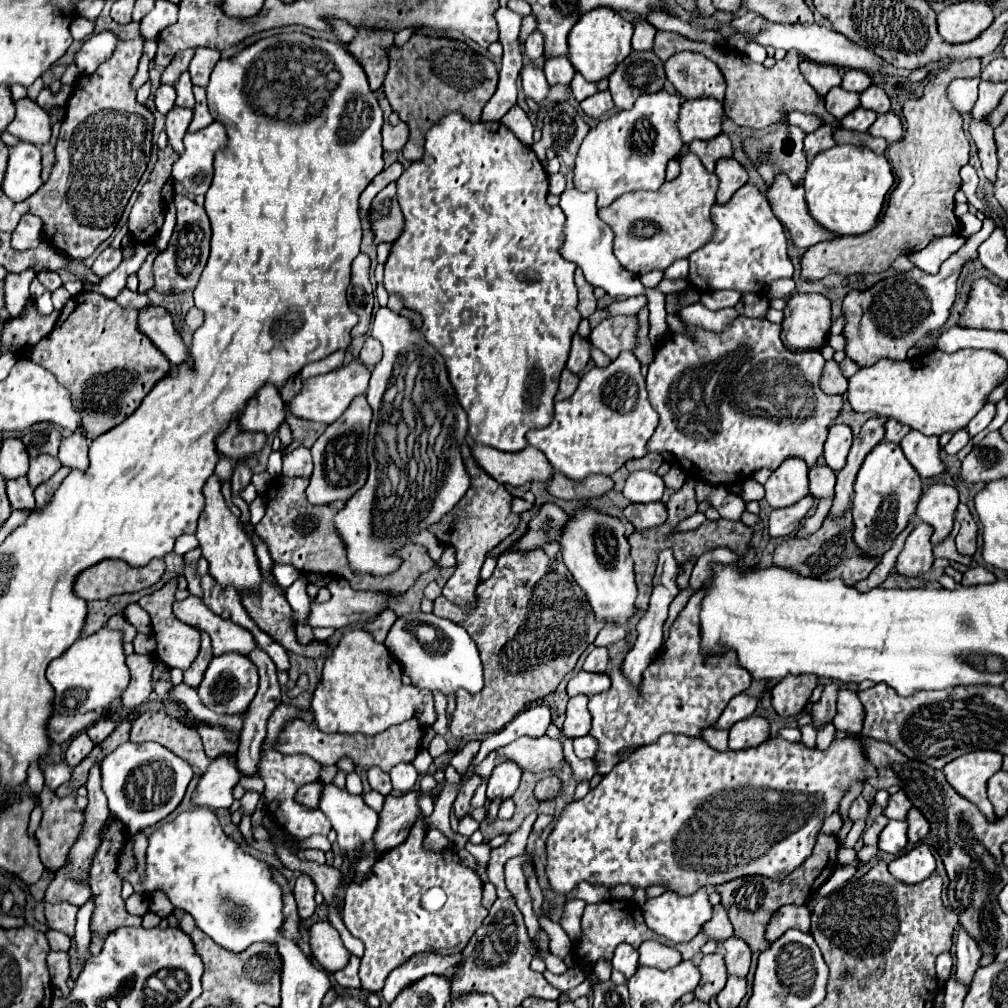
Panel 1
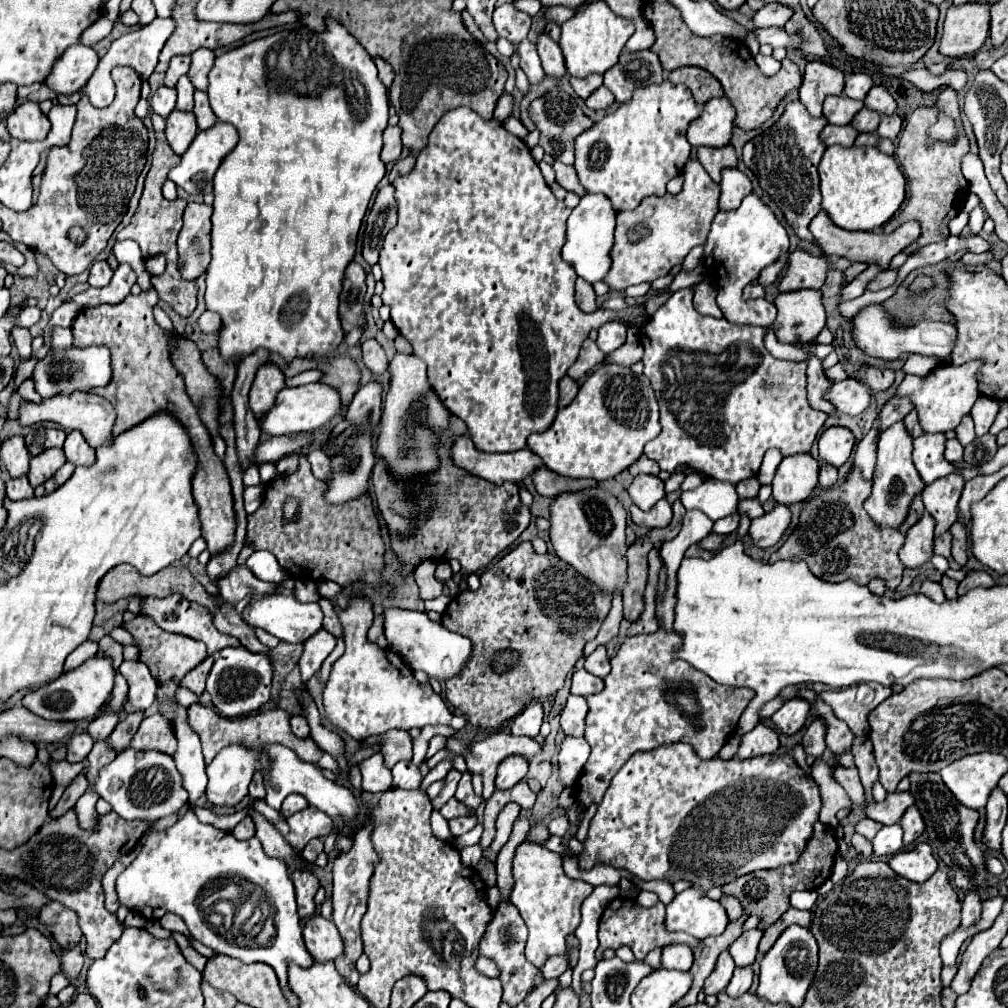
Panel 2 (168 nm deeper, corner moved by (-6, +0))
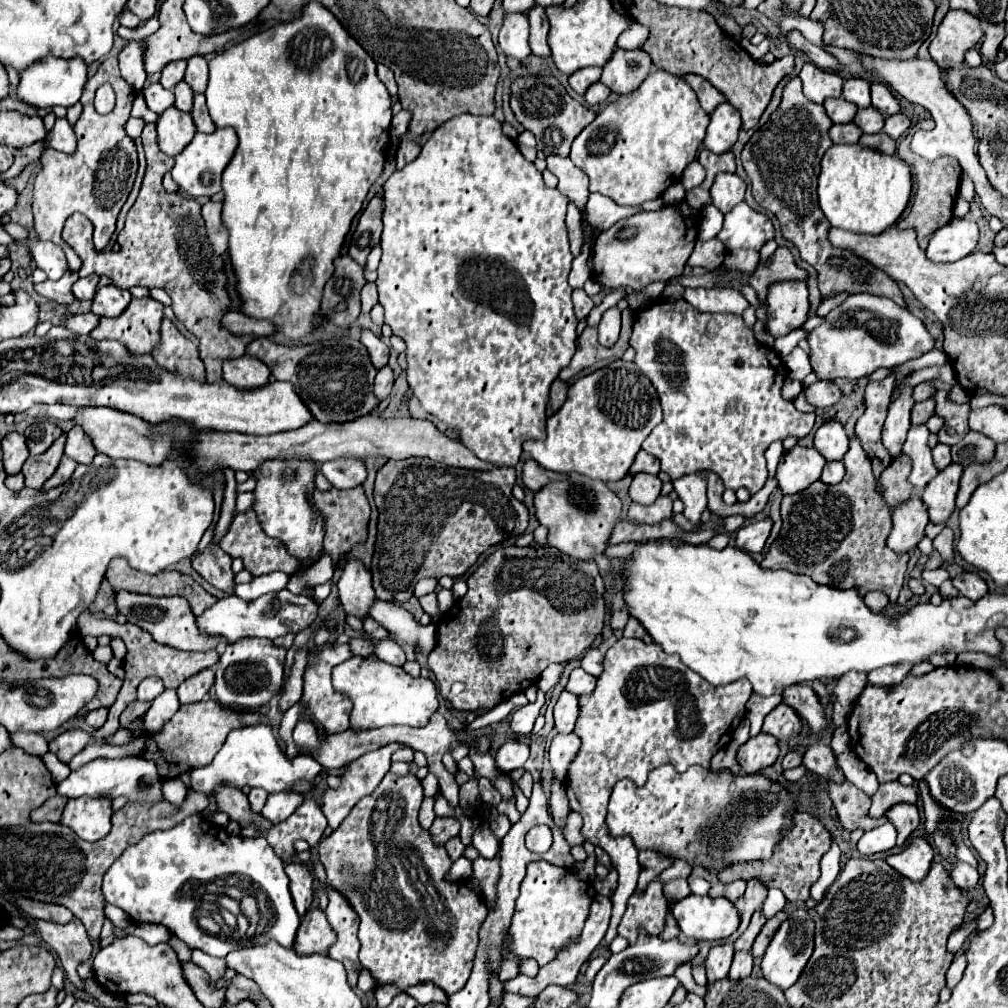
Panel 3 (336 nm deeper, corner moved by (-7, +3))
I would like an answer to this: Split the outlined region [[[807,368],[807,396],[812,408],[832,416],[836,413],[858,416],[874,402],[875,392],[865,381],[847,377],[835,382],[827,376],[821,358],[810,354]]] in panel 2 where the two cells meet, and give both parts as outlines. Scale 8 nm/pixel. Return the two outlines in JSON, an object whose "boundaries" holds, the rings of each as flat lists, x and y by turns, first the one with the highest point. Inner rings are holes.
{"boundaries":[[[811,353,807,361,808,402,812,408,832,416,836,414,835,406,825,398,825,393,830,391,830,388,834,387,835,381,827,376,827,370,824,369,821,358]],[[847,377,835,382,825,393,825,398,834,404,836,413,853,417,863,414,871,406,874,394,862,379]]]}

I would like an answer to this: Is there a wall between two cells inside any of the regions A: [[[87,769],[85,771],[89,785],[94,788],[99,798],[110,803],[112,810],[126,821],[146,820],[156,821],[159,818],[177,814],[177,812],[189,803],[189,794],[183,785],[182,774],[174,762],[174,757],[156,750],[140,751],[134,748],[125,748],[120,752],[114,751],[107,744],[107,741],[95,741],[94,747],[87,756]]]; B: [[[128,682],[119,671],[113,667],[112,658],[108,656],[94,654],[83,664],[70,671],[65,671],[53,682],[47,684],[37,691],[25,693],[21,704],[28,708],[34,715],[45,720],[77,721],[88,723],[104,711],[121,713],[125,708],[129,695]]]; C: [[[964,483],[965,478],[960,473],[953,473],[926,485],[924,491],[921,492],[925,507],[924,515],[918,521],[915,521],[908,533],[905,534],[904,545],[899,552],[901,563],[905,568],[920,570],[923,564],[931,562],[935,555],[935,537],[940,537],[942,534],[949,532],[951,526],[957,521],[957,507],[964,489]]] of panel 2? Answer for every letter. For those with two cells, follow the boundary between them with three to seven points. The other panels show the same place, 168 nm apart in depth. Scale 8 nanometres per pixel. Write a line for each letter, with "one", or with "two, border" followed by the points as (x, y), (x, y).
A: two, border (118, 752), (98, 773), (93, 787)
B: two, border (117, 671), (113, 676), (113, 688), (109, 699), (104, 704), (103, 709)
C: two, border (925, 511), (934, 520), (935, 536)

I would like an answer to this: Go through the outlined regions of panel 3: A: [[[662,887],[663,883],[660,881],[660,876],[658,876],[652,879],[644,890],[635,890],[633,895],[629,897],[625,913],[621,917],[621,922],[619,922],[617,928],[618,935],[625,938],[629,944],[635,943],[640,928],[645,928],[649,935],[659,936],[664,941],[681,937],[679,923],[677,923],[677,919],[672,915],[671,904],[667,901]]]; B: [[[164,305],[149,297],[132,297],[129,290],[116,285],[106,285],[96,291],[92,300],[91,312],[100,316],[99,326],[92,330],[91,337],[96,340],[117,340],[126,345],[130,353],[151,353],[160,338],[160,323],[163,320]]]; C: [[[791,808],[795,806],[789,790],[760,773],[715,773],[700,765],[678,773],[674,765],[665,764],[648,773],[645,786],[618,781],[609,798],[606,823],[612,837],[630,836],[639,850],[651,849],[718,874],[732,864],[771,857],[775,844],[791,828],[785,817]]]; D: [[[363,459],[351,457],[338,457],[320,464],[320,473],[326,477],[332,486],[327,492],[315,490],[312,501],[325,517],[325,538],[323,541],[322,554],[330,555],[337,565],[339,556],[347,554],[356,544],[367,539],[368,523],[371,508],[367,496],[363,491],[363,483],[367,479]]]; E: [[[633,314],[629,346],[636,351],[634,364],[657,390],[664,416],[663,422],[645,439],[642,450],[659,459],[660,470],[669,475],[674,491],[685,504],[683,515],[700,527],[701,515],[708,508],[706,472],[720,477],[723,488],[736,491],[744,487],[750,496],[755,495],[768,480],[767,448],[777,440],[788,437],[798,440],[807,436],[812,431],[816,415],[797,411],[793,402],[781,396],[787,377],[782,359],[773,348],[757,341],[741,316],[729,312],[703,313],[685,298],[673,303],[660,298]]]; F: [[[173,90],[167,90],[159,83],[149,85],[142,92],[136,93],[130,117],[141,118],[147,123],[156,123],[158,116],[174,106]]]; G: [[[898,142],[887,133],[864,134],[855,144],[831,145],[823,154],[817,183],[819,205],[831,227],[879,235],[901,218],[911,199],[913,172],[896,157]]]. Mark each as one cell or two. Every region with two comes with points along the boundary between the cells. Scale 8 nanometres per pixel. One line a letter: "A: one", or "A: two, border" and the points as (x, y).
A: two, border (670, 909), (664, 916), (665, 924), (662, 931), (657, 935)
B: two, border (132, 297), (127, 306), (117, 316), (103, 316), (100, 318)
C: one
D: two, border (361, 486), (355, 485), (352, 488), (345, 489), (332, 488)
E: two, border (704, 473), (702, 471), (689, 472), (672, 480)
F: two, border (142, 92), (145, 104), (157, 116)
G: two, border (858, 143), (869, 148), (875, 148), (886, 154), (895, 155)

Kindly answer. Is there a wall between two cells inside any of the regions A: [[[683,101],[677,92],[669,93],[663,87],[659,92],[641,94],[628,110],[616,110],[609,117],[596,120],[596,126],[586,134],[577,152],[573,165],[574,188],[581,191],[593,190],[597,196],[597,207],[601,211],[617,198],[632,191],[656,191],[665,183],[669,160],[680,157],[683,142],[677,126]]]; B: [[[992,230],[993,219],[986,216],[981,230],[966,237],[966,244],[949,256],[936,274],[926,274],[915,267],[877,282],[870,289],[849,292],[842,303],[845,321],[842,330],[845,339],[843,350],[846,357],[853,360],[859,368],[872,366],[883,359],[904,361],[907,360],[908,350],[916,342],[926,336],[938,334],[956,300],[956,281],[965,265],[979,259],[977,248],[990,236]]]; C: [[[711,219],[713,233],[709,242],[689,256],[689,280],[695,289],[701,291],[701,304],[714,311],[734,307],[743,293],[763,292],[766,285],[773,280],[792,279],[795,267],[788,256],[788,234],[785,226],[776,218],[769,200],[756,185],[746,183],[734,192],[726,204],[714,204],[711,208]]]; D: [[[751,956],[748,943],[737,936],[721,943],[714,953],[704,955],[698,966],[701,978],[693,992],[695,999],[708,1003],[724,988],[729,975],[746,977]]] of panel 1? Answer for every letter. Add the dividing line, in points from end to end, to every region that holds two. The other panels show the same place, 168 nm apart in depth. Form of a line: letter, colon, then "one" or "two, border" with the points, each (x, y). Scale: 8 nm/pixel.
A: one
B: one
C: two, border (702, 293), (710, 290), (739, 290), (742, 293)
D: two, border (721, 948), (724, 962), (728, 975)

